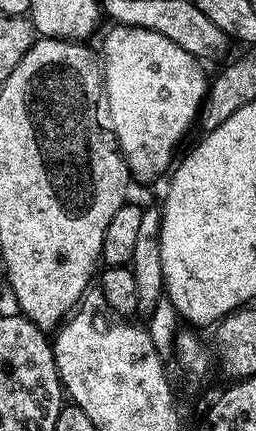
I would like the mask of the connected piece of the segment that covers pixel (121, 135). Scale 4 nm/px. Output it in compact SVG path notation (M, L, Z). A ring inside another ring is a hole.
M114 24L111 29L102 40L102 48L100 47L104 108L105 111L106 108L110 111L109 127L118 151L126 160L126 168L131 177L135 181L154 180L166 167L169 169L175 163L174 151L177 150L178 143L189 134L190 127L199 119L202 103L208 95L208 75L198 65L201 64L199 57L188 54L188 50L176 46L176 42L169 41L162 34L156 34L154 30L123 24Z

